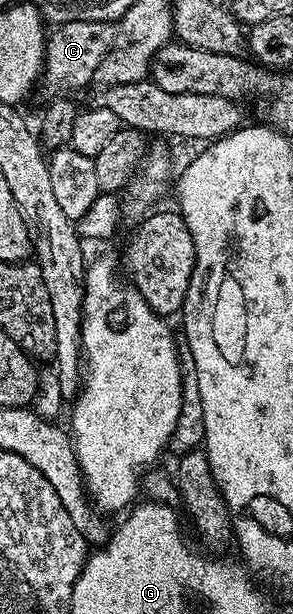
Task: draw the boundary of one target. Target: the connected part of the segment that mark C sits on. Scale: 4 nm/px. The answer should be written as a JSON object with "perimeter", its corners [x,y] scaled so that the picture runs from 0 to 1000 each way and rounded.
{"perimeter":[[[256,33],[184,41],[154,65],[154,106],[147,135],[167,156],[222,156],[235,147],[307,138],[328,107],[382,78],[392,42],[382,34]]]}

